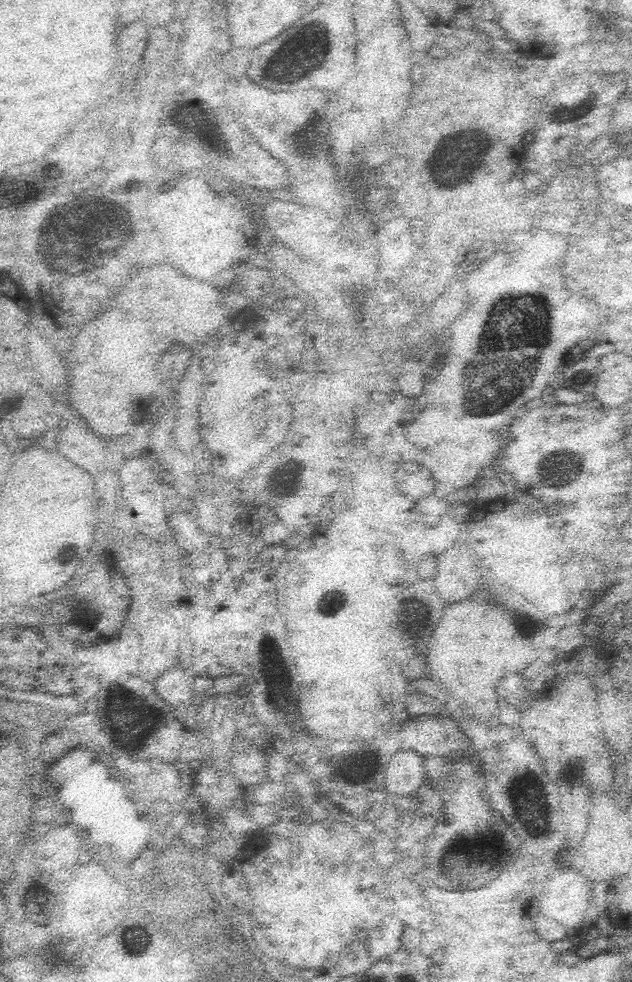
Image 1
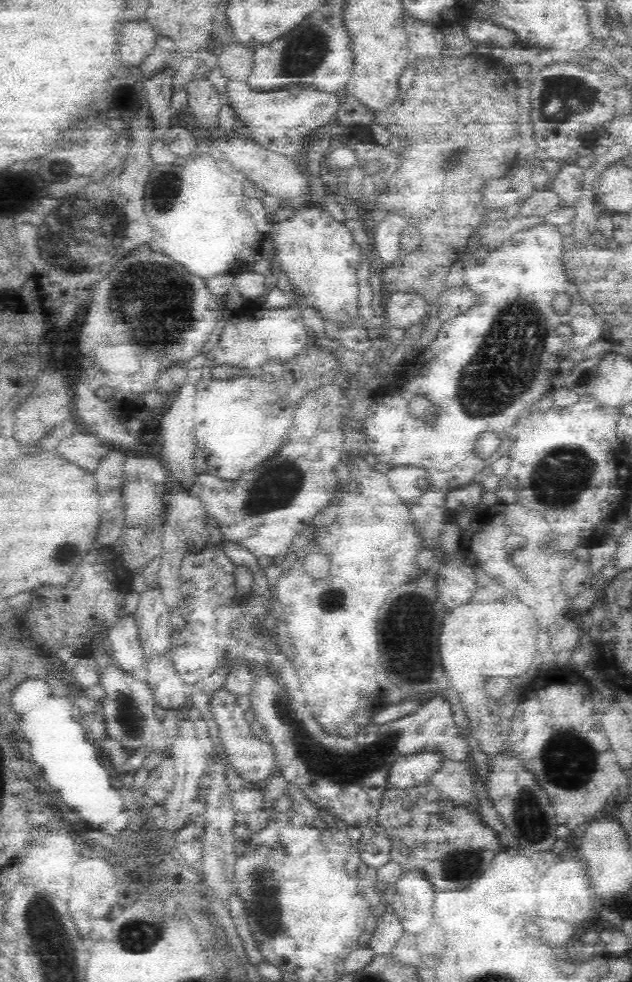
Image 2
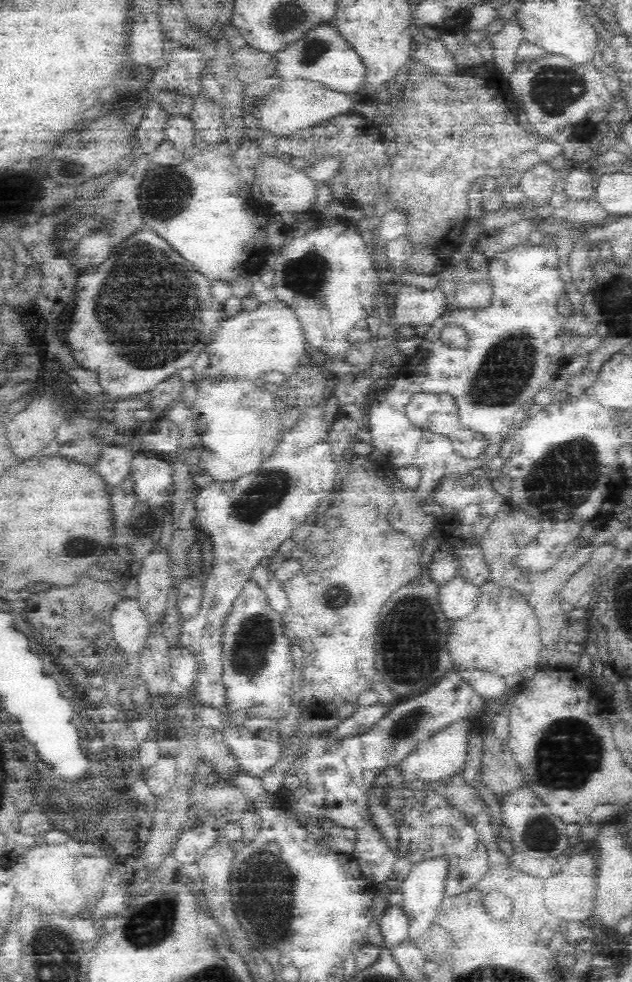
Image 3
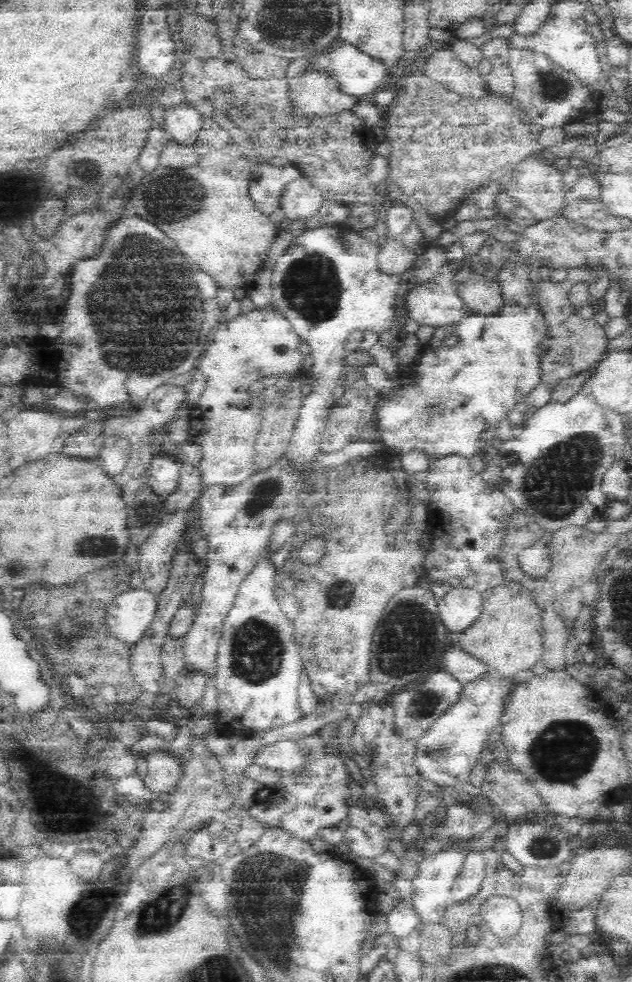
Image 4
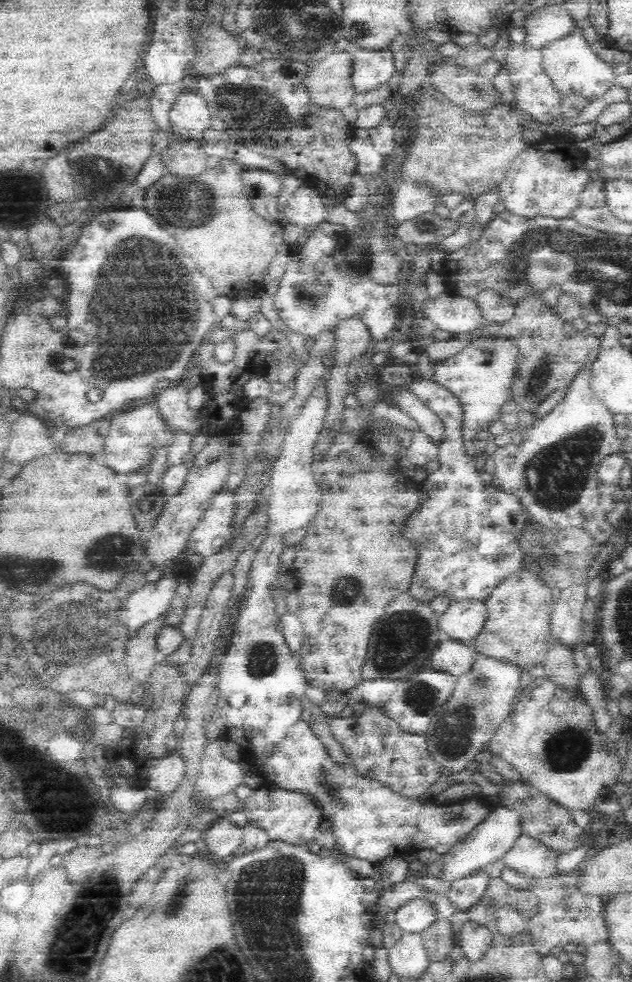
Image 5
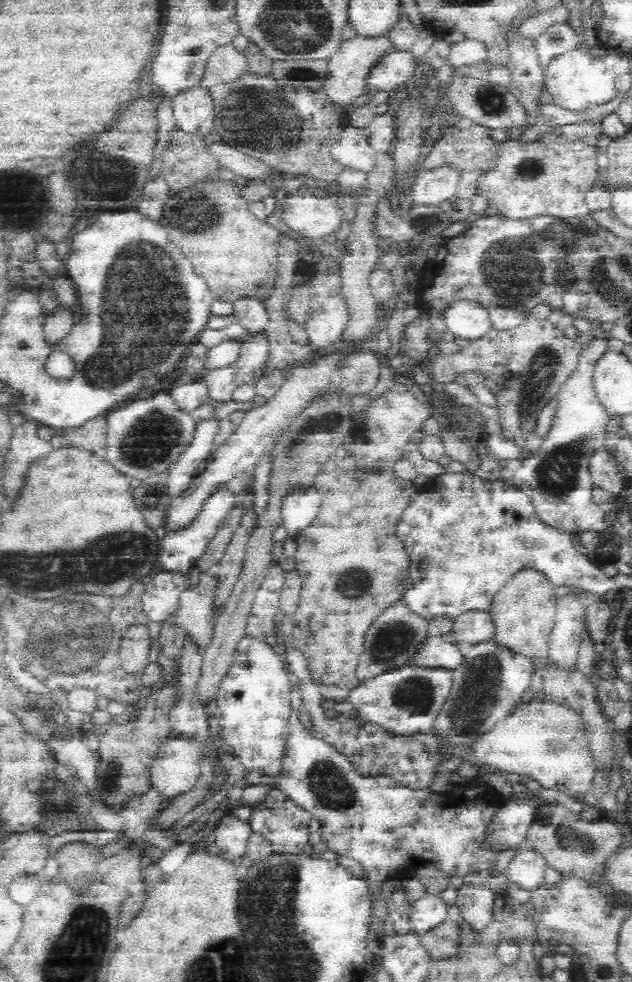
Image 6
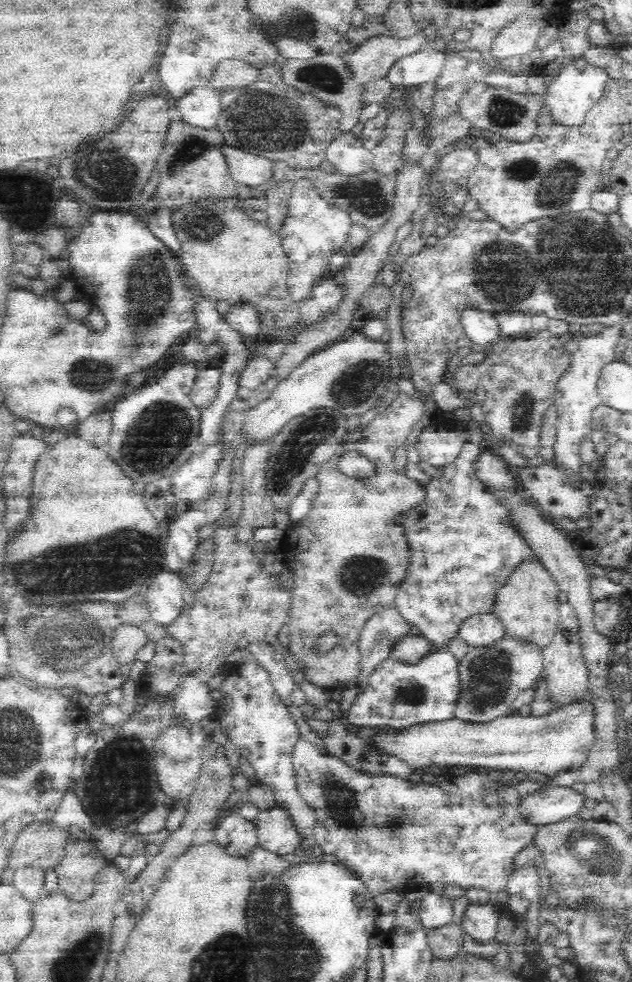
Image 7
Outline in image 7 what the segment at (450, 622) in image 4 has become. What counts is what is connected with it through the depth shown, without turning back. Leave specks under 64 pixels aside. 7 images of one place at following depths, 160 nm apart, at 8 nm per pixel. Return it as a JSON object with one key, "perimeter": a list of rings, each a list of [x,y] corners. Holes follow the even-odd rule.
{"perimeter":[[[484,613],[469,616],[464,620],[457,637],[460,637],[468,647],[481,647],[504,638],[505,630],[493,613]]]}

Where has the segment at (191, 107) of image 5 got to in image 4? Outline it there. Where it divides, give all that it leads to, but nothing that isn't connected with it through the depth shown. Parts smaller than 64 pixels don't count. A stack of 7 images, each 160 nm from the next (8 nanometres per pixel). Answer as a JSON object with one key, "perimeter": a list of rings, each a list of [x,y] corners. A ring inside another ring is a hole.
{"perimeter":[[[184,101],[166,110],[163,130],[178,144],[196,146],[202,124],[200,112]]]}

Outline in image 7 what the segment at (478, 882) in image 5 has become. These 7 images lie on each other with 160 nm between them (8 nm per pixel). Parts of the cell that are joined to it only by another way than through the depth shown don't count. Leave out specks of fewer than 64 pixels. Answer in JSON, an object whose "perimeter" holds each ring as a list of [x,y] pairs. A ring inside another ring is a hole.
{"perimeter":[[[490,900],[486,904],[469,901],[461,921],[463,932],[476,942],[494,940],[500,913]]]}

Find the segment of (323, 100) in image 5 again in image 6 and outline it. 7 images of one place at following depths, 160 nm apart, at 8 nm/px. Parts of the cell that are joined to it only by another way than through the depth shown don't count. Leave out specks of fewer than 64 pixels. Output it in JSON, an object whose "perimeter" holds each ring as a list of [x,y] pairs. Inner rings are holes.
{"perimeter":[[[388,36],[380,39],[362,39],[360,37],[344,41],[334,56],[327,60],[327,71],[321,91],[332,103],[345,106],[351,104],[360,95],[365,94],[365,78],[378,58],[394,52]]]}

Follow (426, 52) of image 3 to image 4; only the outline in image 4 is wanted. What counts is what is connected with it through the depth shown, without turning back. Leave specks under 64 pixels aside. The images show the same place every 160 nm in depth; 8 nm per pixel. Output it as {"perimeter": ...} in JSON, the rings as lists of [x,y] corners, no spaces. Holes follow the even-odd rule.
{"perimeter":[[[442,49],[432,52],[425,63],[419,63],[423,73],[432,80],[446,85],[446,88],[462,96],[482,96],[486,92],[487,82],[477,68],[467,67],[456,58],[450,49]]]}

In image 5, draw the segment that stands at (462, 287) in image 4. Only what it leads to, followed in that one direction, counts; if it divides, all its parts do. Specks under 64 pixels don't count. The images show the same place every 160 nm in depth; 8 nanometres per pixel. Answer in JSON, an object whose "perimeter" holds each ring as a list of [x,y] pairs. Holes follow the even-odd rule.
{"perimeter":[[[492,289],[479,290],[475,301],[487,323],[504,324],[514,316],[515,303]]]}

